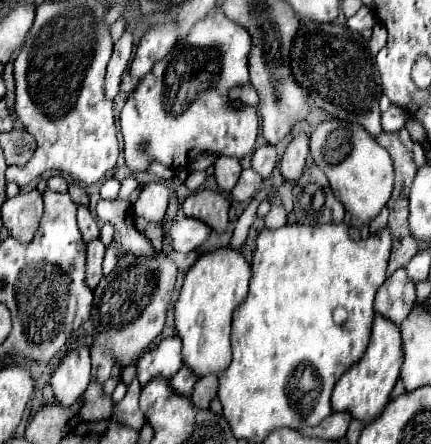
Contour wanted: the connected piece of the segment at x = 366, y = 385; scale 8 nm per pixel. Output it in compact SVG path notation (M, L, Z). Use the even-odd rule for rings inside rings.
M376 314L366 354L362 356L362 360L358 364L354 364L338 380L338 384L332 392L332 408L336 412L348 412L352 418L362 420L366 424L372 422L374 418L378 418L382 414L384 406L388 404L390 392L400 374L400 366L402 366L402 340L400 340L398 326L392 324L390 320L386 320L384 316Z

